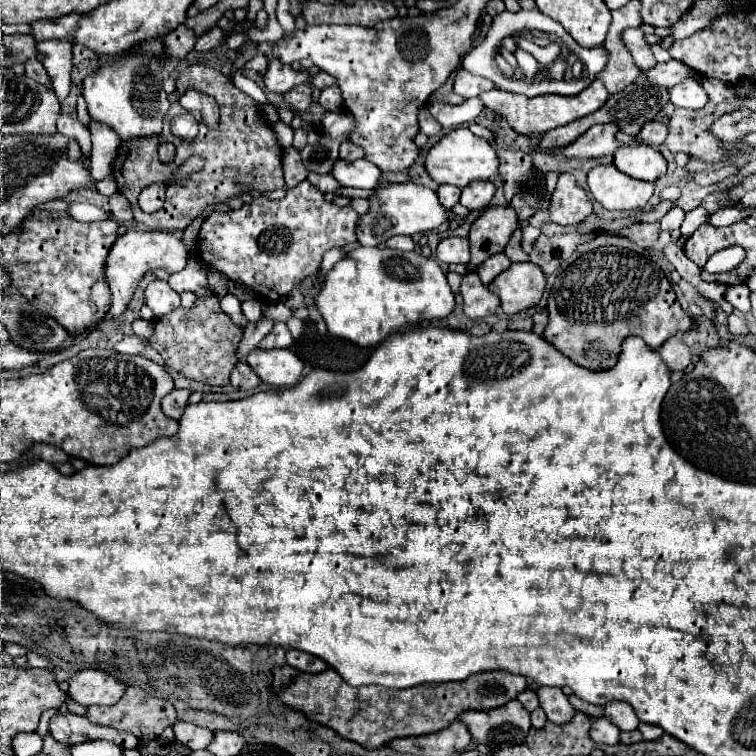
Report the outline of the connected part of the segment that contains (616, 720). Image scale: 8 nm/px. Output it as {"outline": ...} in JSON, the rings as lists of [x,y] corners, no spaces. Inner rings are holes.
{"outline":[[[610,701],[606,705],[606,717],[620,729],[620,731],[634,731],[638,727],[638,717],[628,703]]]}

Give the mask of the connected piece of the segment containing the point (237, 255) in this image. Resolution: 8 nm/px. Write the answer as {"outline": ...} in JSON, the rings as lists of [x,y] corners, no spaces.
{"outline":[[[308,179],[298,183],[292,189],[286,189],[286,195],[278,201],[266,197],[254,197],[250,203],[244,203],[240,209],[228,213],[212,213],[200,229],[198,255],[210,267],[228,275],[228,279],[242,283],[248,291],[254,291],[262,301],[280,301],[284,299],[298,283],[318,271],[322,253],[332,247],[346,247],[356,241],[356,221],[358,213],[352,207],[338,207],[324,199],[324,193],[314,187]]]}

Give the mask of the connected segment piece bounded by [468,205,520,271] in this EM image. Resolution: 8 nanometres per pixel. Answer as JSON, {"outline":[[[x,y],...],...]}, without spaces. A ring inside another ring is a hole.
{"outline":[[[510,205],[484,209],[484,213],[472,223],[468,235],[472,253],[470,269],[474,271],[476,265],[480,265],[484,259],[502,253],[518,225],[518,215]]]}

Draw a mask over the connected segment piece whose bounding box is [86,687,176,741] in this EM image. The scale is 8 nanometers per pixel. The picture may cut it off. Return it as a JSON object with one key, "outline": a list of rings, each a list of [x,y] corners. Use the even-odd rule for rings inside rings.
{"outline":[[[128,687],[124,697],[116,705],[110,705],[110,707],[96,707],[96,705],[88,707],[86,717],[88,717],[88,721],[92,721],[96,725],[108,725],[108,727],[114,727],[118,731],[130,731],[140,741],[150,741],[150,739],[156,739],[166,727],[174,725],[176,709],[166,699],[156,699],[156,697],[150,697],[148,693],[144,693],[138,687]]]}

